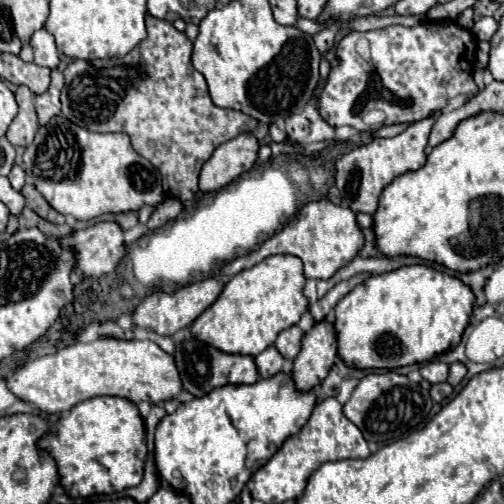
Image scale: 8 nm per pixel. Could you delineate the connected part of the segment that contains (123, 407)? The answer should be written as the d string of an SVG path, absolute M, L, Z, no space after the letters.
M92 397L78 403L70 413L64 413L55 430L50 429L38 441L38 447L48 451L56 461L60 485L70 497L92 497L92 495L112 495L128 487L136 487L144 473L146 443L144 443L144 421L136 411L136 405L122 397Z

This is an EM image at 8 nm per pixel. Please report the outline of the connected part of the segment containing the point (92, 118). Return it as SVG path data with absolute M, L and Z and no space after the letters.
M148 15L146 29L148 37L124 57L92 61L78 59L66 67L66 85L60 97L62 115L74 125L96 133L114 133L116 129L124 131L132 139L134 149L160 171L168 195L180 201L188 201L194 199L200 191L200 169L212 151L236 135L252 131L258 121L240 111L222 109L212 103L204 75L192 67L192 41L184 33L176 31L172 23Z

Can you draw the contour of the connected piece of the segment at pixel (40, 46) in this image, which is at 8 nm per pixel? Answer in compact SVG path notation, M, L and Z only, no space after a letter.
M46 29L36 31L36 33L32 35L32 39L30 39L30 45L32 45L32 49L34 49L34 63L36 63L36 65L48 67L48 69L58 67L58 63L60 63L58 49L56 49L54 37L52 37Z

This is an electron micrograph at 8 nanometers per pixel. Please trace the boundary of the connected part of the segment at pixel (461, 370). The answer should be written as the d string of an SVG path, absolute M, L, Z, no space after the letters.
M458 361L452 363L452 365L450 365L450 377L448 377L448 383L456 387L456 385L466 377L466 373L468 373L468 369L466 369L464 363L458 363Z

